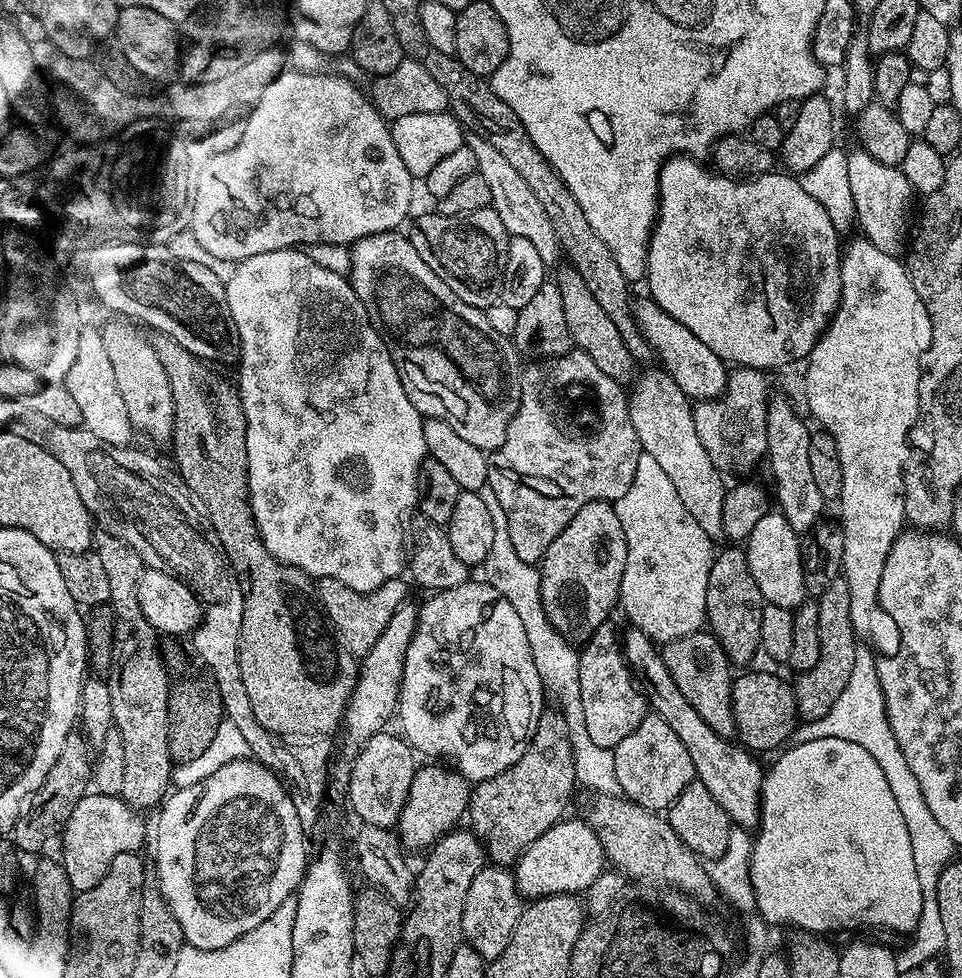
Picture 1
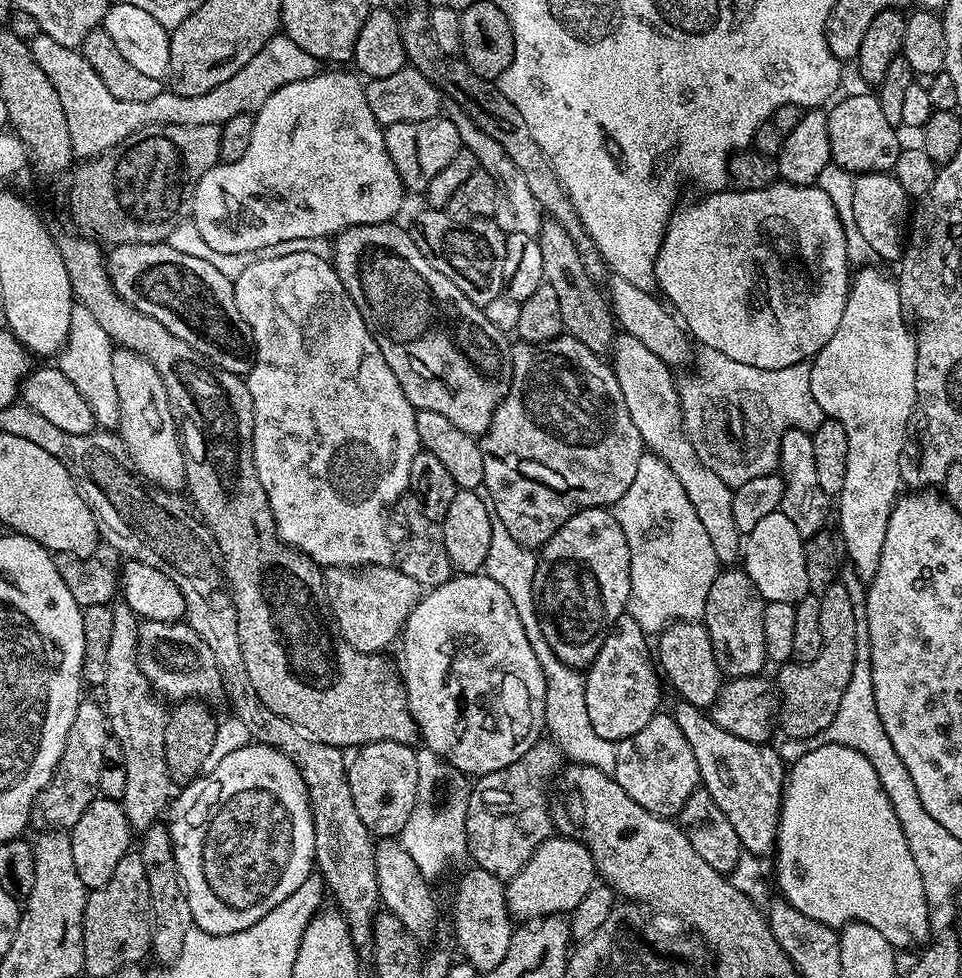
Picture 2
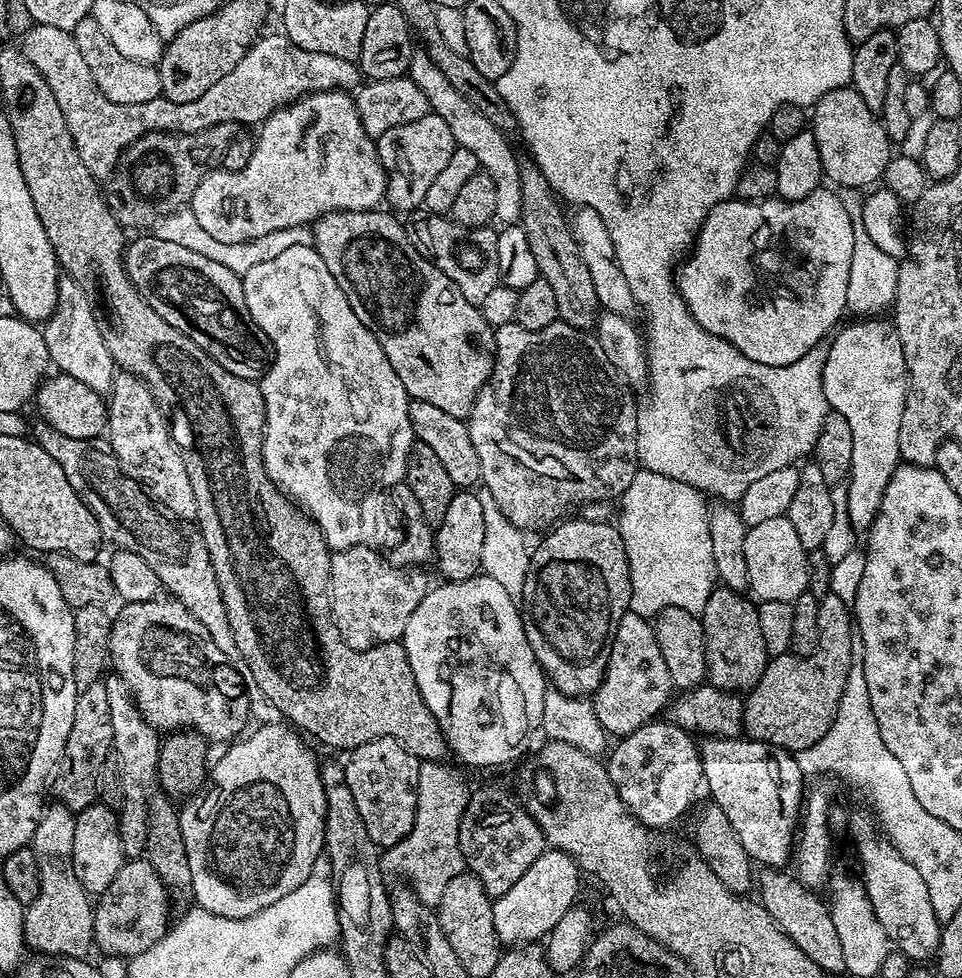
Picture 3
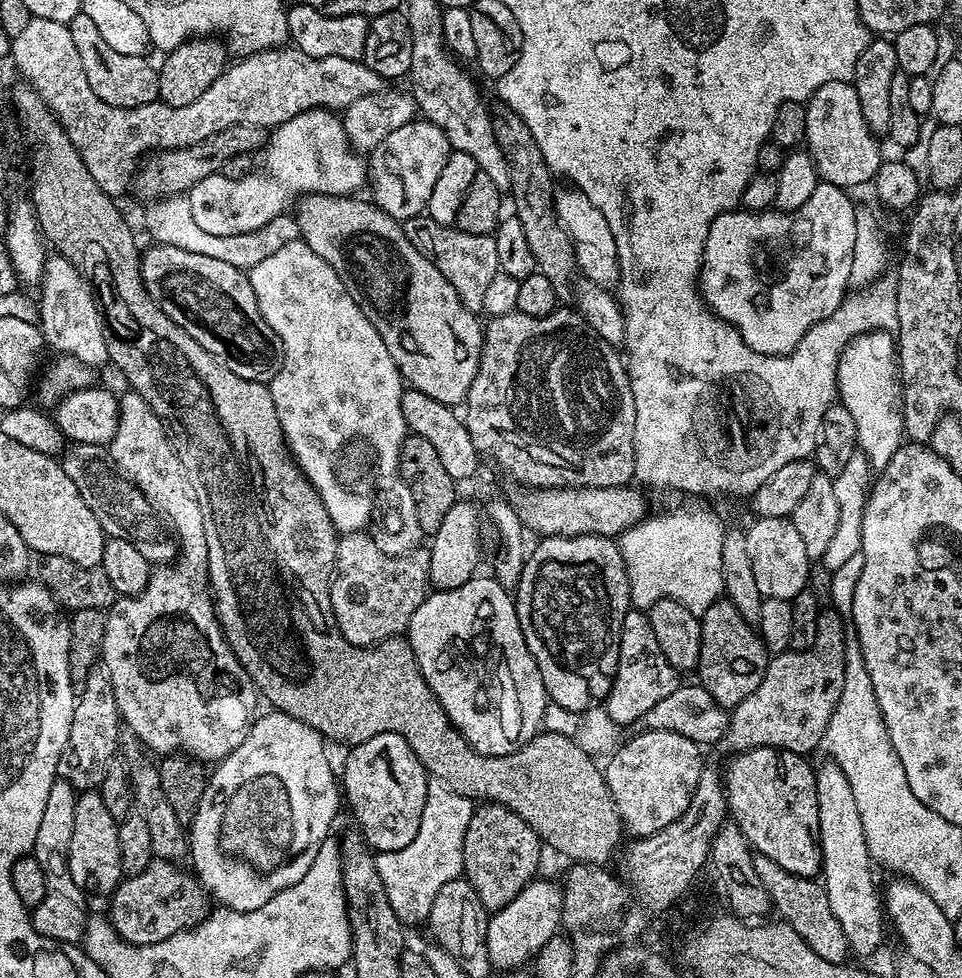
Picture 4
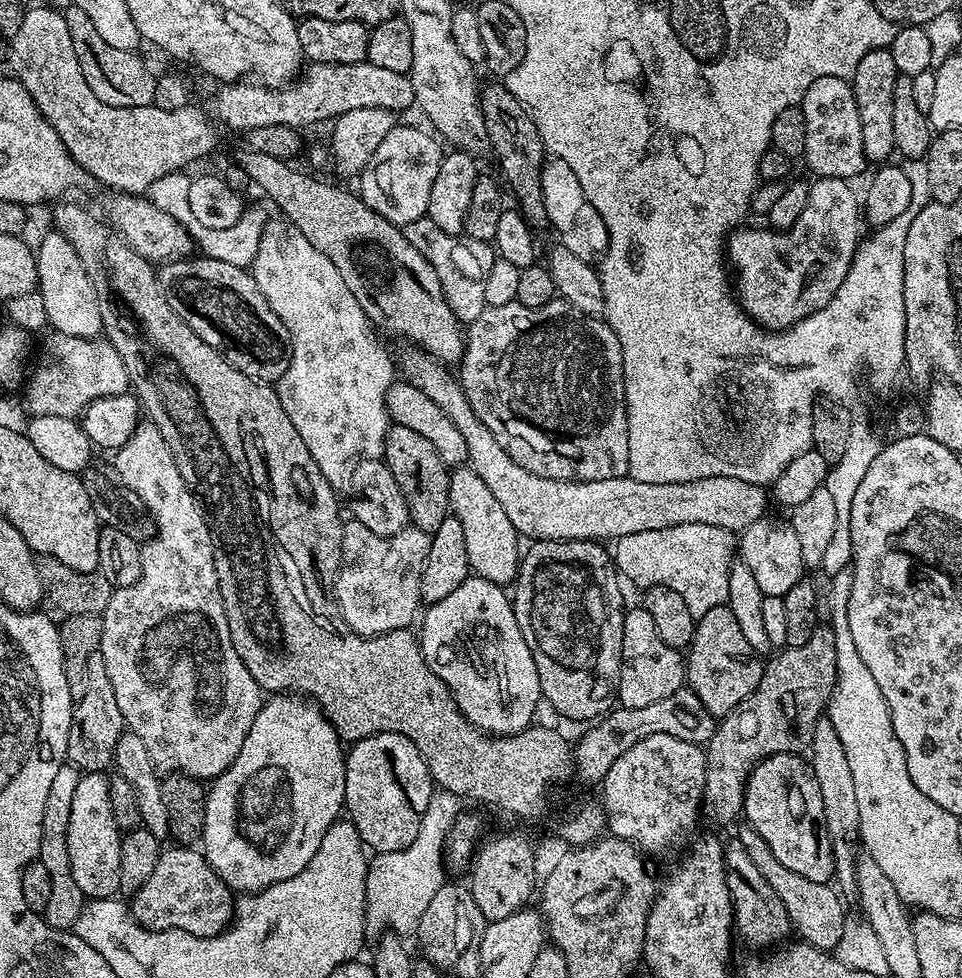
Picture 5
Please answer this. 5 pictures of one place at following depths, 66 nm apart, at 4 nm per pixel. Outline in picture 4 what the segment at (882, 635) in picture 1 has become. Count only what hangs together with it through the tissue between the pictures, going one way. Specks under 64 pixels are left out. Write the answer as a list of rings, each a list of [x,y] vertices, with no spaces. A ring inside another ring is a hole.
[[[882,331],[855,336],[840,355],[836,390],[839,403],[854,418],[859,451],[868,459],[872,470],[885,468],[905,439],[898,346],[893,337]]]

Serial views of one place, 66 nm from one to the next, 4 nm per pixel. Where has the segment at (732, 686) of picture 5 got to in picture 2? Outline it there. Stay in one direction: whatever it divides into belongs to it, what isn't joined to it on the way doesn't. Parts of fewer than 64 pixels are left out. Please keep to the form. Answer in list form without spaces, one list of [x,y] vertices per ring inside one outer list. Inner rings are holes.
[[[725,567],[723,570],[717,571],[714,582],[710,582],[710,594],[706,594],[702,623],[710,634],[710,646],[714,646],[714,658],[725,677],[759,676],[765,671],[763,669],[764,664],[769,663],[766,654],[766,637],[764,631],[762,631],[762,614],[764,613],[765,603],[762,594],[758,594],[754,582],[749,578],[743,567]]]

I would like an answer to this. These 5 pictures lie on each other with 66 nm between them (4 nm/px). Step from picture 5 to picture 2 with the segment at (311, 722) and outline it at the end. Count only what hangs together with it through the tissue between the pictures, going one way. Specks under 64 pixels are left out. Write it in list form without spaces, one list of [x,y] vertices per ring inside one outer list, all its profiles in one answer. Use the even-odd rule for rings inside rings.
[[[249,742],[246,746],[226,754],[226,758],[222,758],[222,762],[211,765],[199,778],[183,785],[175,793],[174,799],[167,809],[166,827],[174,850],[174,862],[178,866],[180,885],[184,888],[186,902],[190,906],[192,923],[199,931],[209,932],[211,936],[229,936],[238,930],[246,930],[250,926],[254,926],[254,922],[258,922],[266,914],[270,914],[270,910],[274,910],[274,906],[286,902],[286,898],[290,898],[290,894],[294,894],[294,890],[298,890],[298,886],[302,886],[302,882],[306,882],[314,872],[316,863],[314,822],[312,821],[312,807],[308,801],[308,787],[296,763],[285,752],[280,752],[279,749],[272,748],[269,744]]]

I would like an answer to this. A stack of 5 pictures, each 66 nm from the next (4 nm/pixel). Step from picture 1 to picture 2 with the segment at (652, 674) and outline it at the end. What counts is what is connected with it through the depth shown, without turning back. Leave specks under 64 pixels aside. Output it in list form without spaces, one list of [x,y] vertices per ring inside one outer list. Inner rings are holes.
[[[681,700],[676,704],[672,717],[686,742],[690,742],[690,750],[694,750],[702,787],[718,802],[722,814],[730,818],[741,849],[759,858],[766,857],[776,847],[786,764],[780,761],[771,743],[755,744],[746,742],[746,738],[734,738],[734,734],[722,730],[703,709]]]

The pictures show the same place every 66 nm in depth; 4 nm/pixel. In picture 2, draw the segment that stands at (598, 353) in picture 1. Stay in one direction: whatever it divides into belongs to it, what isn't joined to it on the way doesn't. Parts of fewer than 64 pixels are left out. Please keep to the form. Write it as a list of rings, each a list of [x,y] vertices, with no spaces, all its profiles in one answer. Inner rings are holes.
[[[548,218],[541,223],[536,241],[542,248],[544,283],[554,286],[558,294],[558,310],[562,313],[564,332],[578,338],[582,346],[590,346],[590,350],[607,353],[618,335],[618,325],[601,285],[586,274],[586,266],[574,246],[574,240],[566,234],[566,230],[562,230],[562,226],[558,226],[558,222]]]

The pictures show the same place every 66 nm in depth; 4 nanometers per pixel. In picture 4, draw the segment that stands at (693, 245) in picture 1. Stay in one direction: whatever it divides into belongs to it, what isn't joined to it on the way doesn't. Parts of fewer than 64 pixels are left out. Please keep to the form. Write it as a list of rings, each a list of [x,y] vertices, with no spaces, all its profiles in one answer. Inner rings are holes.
[[[822,182],[796,212],[777,211],[772,220],[772,260],[768,260],[767,242],[760,240],[764,236],[761,213],[733,210],[714,218],[702,253],[700,295],[716,315],[736,327],[750,350],[767,356],[787,356],[813,326],[838,310],[851,285],[854,259],[857,205],[848,196],[845,189]]]

